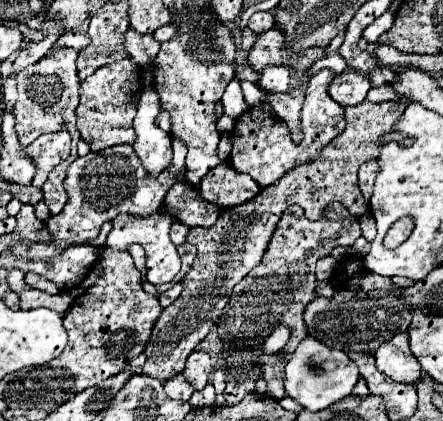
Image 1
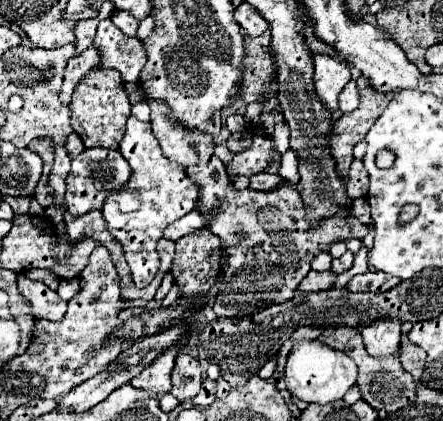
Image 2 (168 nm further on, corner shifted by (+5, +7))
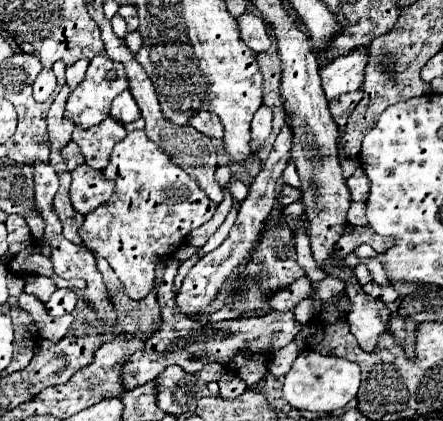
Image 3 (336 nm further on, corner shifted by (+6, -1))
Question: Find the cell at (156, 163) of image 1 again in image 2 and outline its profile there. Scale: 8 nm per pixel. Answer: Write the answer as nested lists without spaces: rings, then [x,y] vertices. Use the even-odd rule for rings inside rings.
[[[129,116],[127,120],[127,132],[119,144],[119,152],[131,166],[131,178],[119,190],[107,194],[101,214],[111,236],[123,246],[135,286],[145,288],[159,268],[159,256],[155,250],[157,240],[163,238],[163,230],[171,222],[179,220],[197,206],[199,186],[185,174],[183,166],[163,156],[151,126],[135,116]]]

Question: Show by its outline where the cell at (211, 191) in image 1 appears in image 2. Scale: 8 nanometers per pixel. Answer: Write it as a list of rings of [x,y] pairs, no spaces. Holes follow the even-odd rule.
[[[263,172],[263,174],[251,176],[251,188],[253,190],[275,190],[281,182],[283,182],[283,178],[279,174]]]

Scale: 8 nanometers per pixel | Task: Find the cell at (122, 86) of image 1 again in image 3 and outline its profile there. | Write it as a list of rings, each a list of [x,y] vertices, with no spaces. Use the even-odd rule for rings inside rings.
[[[108,116],[106,120],[102,120],[100,124],[88,130],[74,126],[74,132],[72,132],[72,140],[80,146],[82,156],[86,158],[86,164],[90,164],[92,168],[100,168],[100,170],[106,168],[106,164],[110,162],[112,148],[124,136],[126,136],[124,124],[114,120],[112,116]]]

